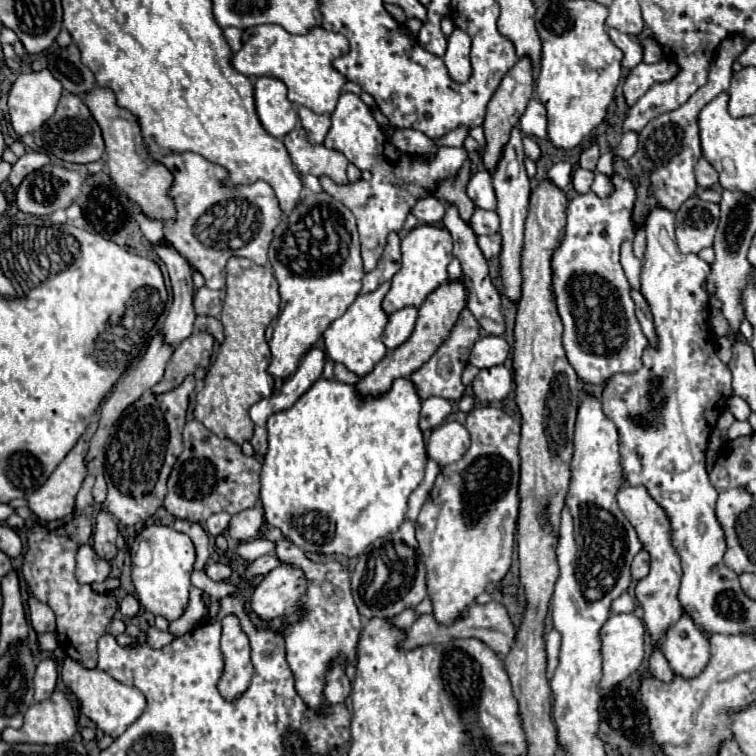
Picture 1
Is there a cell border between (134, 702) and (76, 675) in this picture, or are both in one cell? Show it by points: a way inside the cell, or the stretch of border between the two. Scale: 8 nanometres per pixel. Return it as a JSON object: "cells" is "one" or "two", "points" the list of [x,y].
{"cells":"one","points":[[130,709],[94,676]]}

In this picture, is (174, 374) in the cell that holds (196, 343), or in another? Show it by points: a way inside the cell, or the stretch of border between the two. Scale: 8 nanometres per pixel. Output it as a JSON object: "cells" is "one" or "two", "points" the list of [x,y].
{"cells":"one","points":[[192,361]]}

